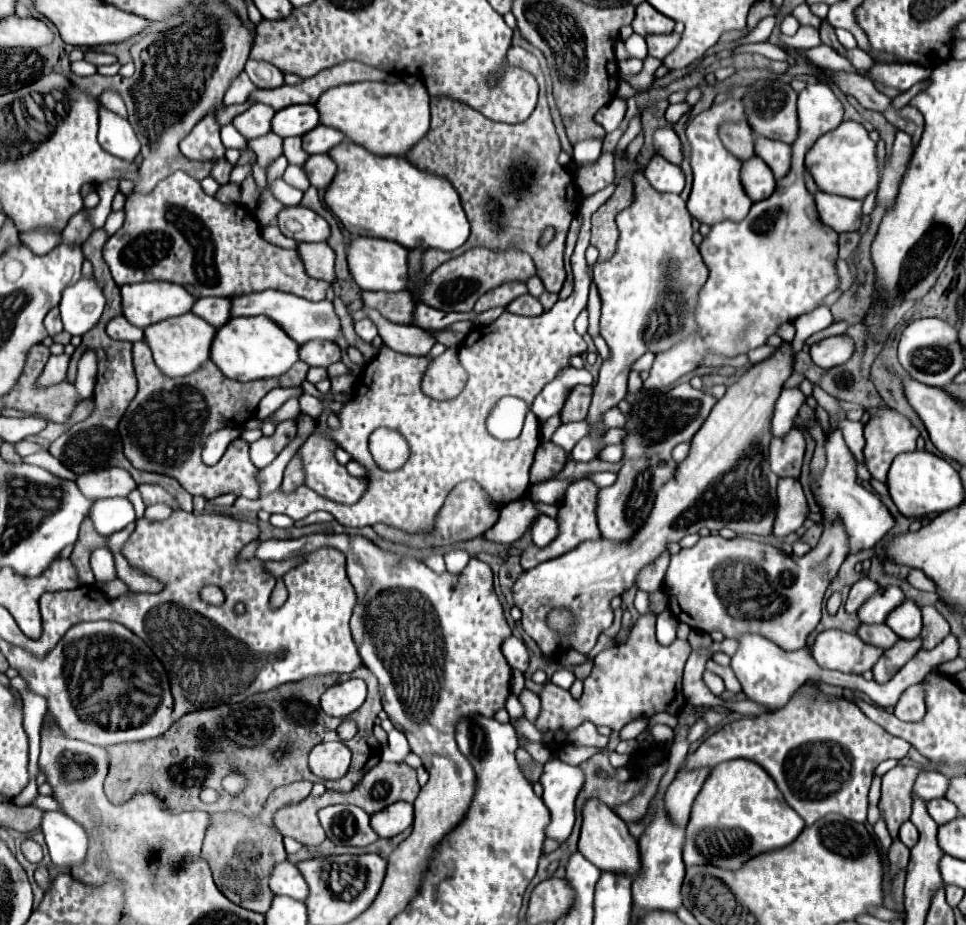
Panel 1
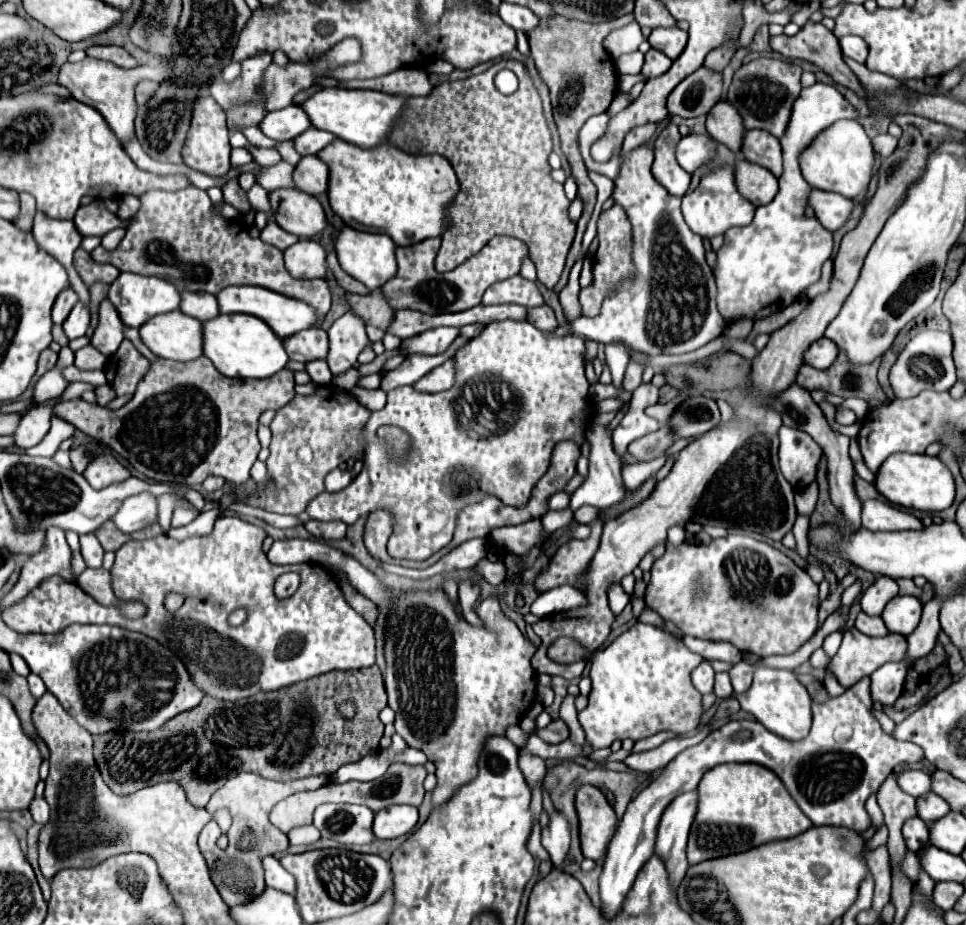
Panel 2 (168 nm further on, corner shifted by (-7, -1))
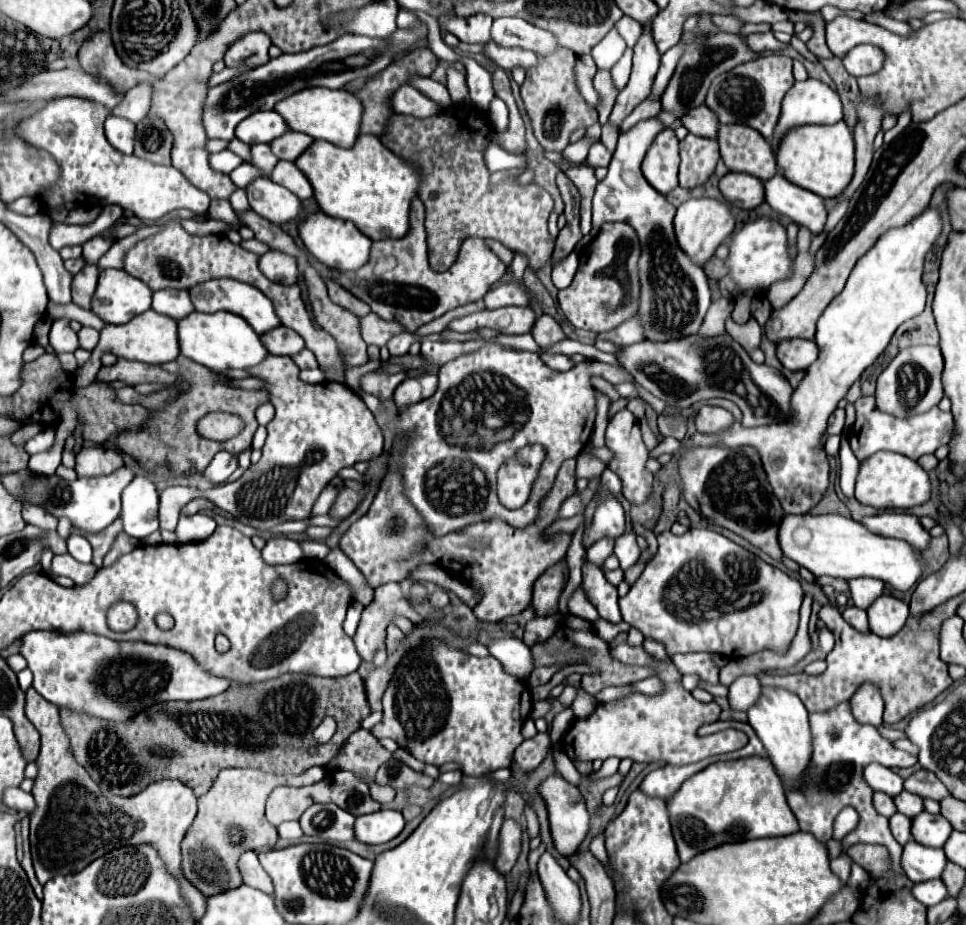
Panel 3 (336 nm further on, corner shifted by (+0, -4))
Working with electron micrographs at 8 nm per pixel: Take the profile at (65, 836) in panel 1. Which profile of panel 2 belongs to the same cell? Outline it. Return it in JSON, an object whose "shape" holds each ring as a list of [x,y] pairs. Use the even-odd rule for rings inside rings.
{"shape":[[[34,798],[32,804],[30,804],[30,812],[32,812],[32,818],[38,822],[38,824],[48,824],[50,822],[50,808],[46,804],[46,800],[40,800],[40,798]]]}

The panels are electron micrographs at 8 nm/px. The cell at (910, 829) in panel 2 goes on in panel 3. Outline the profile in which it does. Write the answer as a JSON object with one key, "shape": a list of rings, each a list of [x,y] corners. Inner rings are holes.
{"shape":[[[895,813],[889,817],[889,827],[891,827],[891,833],[893,837],[905,845],[909,839],[911,839],[911,819],[901,815],[901,813]]]}

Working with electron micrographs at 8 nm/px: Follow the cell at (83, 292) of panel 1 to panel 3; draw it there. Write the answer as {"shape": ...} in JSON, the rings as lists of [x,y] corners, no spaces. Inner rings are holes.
{"shape":[[[57,319],[53,321],[53,327],[49,331],[49,345],[53,347],[55,353],[67,353],[75,351],[79,347],[77,333],[69,327],[67,319]]]}

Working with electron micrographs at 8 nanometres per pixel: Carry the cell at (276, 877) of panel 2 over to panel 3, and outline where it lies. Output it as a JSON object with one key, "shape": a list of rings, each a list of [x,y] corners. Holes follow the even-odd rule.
{"shape":[[[245,851],[245,855],[239,857],[239,873],[241,873],[241,879],[245,885],[249,887],[255,887],[259,891],[265,891],[265,893],[273,893],[273,885],[271,885],[271,879],[269,875],[265,875],[263,867],[259,865],[259,859],[253,851]]]}

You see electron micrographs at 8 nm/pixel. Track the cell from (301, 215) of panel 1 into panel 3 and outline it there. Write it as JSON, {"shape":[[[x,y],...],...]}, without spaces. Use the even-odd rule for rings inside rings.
{"shape":[[[257,177],[245,187],[245,191],[251,209],[277,225],[299,217],[301,201],[289,189],[273,183],[267,177]]]}

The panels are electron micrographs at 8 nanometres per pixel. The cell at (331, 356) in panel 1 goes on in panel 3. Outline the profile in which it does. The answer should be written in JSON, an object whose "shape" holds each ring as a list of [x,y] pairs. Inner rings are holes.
{"shape":[[[283,325],[263,333],[261,343],[265,345],[265,349],[269,353],[273,353],[273,355],[289,355],[289,357],[305,347],[303,339],[295,331],[291,331],[289,327],[283,327]]]}

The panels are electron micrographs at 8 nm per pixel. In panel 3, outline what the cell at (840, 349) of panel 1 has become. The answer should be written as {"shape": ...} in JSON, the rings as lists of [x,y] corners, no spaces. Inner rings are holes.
{"shape":[[[785,339],[777,343],[777,359],[789,371],[805,371],[819,355],[815,341]]]}

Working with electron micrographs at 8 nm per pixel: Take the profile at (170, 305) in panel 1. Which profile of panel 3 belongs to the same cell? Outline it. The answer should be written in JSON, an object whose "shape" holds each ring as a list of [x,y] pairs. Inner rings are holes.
{"shape":[[[103,269],[93,293],[91,311],[105,323],[123,325],[151,307],[153,291],[121,269]]]}

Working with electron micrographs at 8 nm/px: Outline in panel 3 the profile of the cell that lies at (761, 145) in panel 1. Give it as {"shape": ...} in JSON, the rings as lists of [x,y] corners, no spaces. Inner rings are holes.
{"shape":[[[721,125],[717,141],[721,159],[729,171],[749,173],[761,181],[767,181],[777,173],[773,171],[773,167],[777,167],[773,149],[759,131],[745,125]]]}

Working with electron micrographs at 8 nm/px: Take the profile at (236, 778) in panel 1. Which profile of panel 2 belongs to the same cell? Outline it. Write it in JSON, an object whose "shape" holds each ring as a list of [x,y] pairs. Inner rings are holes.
{"shape":[[[240,772],[234,778],[230,778],[210,798],[210,802],[206,806],[206,810],[210,814],[214,814],[220,808],[228,808],[228,812],[232,816],[232,826],[226,832],[228,846],[226,848],[218,846],[218,838],[222,836],[222,830],[216,824],[216,820],[210,820],[204,826],[204,830],[198,838],[198,844],[200,844],[200,850],[206,854],[206,860],[210,866],[210,876],[228,906],[248,904],[250,894],[254,898],[260,896],[266,890],[262,858],[282,854],[288,848],[288,836],[280,830],[276,830],[268,820],[272,806],[276,806],[280,800],[288,798],[294,792],[318,790],[326,782],[328,782],[328,776],[308,776],[308,778],[300,778],[300,780],[292,780],[292,782],[274,782],[274,780],[266,780],[266,778],[252,774],[252,772]],[[278,842],[280,842],[280,850],[278,850]]]}

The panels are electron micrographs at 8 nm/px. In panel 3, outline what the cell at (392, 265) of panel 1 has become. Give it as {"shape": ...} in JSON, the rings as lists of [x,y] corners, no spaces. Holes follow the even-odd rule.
{"shape":[[[317,211],[313,215],[307,215],[299,223],[299,237],[303,239],[307,251],[317,261],[321,261],[327,267],[341,269],[341,271],[355,271],[357,267],[361,267],[369,259],[369,251],[371,251],[371,243],[373,243],[351,221],[329,217],[323,211]]]}

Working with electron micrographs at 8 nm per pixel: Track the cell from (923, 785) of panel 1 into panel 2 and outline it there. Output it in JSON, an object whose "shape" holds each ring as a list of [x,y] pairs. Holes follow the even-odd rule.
{"shape":[[[906,770],[906,772],[900,772],[898,776],[900,776],[900,788],[904,788],[904,792],[916,798],[932,792],[932,778],[922,770]]]}

